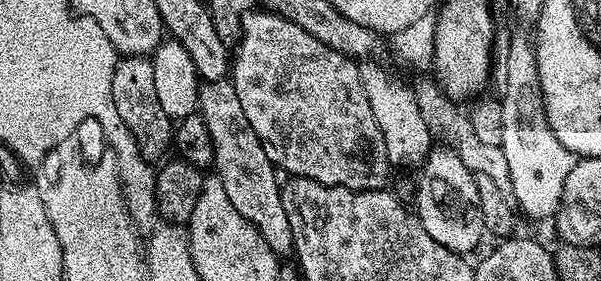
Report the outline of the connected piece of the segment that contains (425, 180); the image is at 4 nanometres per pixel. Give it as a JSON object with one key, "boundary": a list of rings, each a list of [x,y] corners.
{"boundary":[[[453,149],[431,150],[426,156],[425,163],[421,164],[420,172],[422,176],[416,179],[416,214],[424,229],[428,229],[428,237],[433,237],[435,241],[440,241],[448,249],[459,253],[467,253],[484,239],[486,226],[484,217],[480,213],[480,193],[476,189],[474,172],[467,169],[464,161],[460,158],[457,151]]]}

